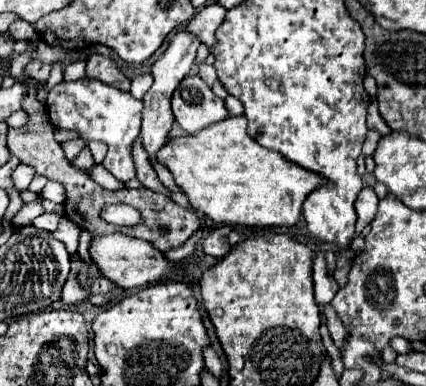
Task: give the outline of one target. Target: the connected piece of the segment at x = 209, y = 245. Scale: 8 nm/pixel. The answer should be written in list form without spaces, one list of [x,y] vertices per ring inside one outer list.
[[[219,226],[217,230],[213,230],[213,234],[203,242],[203,250],[205,250],[205,254],[209,254],[209,256],[225,256],[229,250],[231,250],[231,246],[229,246],[229,242],[227,242],[227,234],[231,232],[231,228],[229,226]]]

